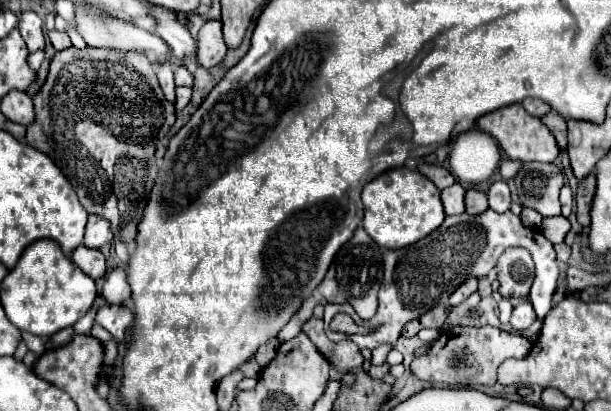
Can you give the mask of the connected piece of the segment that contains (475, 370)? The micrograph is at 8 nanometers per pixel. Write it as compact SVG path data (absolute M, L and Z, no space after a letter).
M456 325L448 331L443 331L438 341L432 343L430 351L426 355L418 355L410 369L412 373L430 383L444 383L454 385L458 379L466 379L474 385L494 385L496 383L496 371L502 361L516 357L522 359L530 353L530 343L520 333L508 333L490 325L484 327L462 327Z

